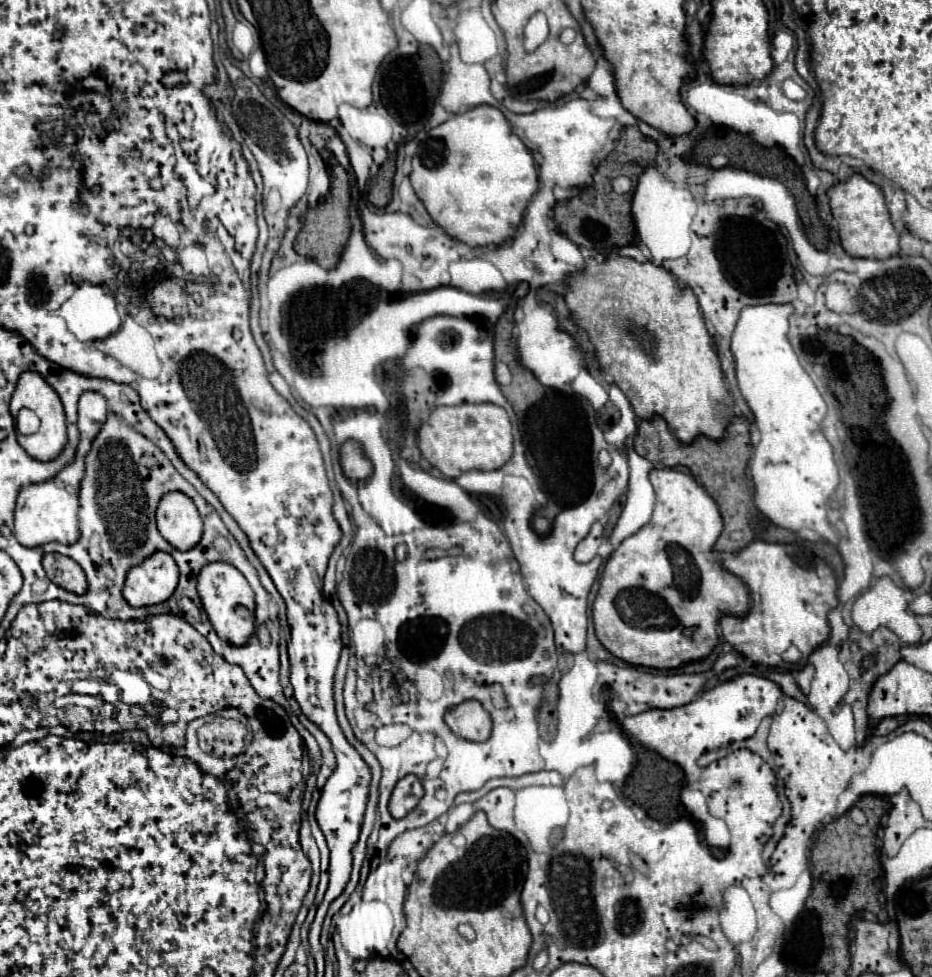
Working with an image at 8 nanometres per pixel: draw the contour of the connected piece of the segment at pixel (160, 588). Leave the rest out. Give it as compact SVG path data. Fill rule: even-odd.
M152 554L144 566L128 572L122 594L134 608L146 608L166 602L178 586L178 566L170 554Z

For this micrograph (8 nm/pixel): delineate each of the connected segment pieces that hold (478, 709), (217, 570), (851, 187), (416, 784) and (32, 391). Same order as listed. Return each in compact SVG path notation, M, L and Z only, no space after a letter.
M466 700L446 712L450 730L466 740L484 742L492 730L492 718L478 700Z
M212 562L198 576L198 594L216 634L232 646L246 646L254 632L254 592L246 578L232 564Z
M854 174L850 180L840 182L828 190L830 208L840 228L842 248L856 258L890 258L900 252L900 234L892 226L890 212L882 188L866 180L862 174Z
M408 774L404 778L400 778L394 786L392 798L390 798L390 814L394 818L404 818L412 808L416 808L416 804L420 802L420 798L424 796L424 788L422 788L422 780L414 774Z
M24 372L20 376L20 382L16 384L16 392L12 396L12 402L10 402L10 414L16 416L20 408L28 408L32 410L38 418L40 418L40 430L32 436L22 436L18 434L18 444L26 450L28 456L32 456L34 460L40 460L40 462L50 462L54 458L60 456L60 452L64 450L66 442L68 442L68 436L66 436L66 418L64 418L64 408L62 408L62 402L58 398L58 394L44 382L44 378L40 378L40 374L36 372Z

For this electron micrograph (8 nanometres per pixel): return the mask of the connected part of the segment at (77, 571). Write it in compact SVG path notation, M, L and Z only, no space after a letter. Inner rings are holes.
M46 554L42 564L44 564L48 578L56 586L60 586L68 592L74 592L74 594L86 592L86 588L88 588L86 574L76 562L72 562L72 558L66 558L62 554Z

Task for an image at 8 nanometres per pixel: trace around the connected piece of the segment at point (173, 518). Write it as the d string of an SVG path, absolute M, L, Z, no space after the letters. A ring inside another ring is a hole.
M164 494L156 512L156 520L160 534L176 550L190 550L202 538L202 518L186 494Z

